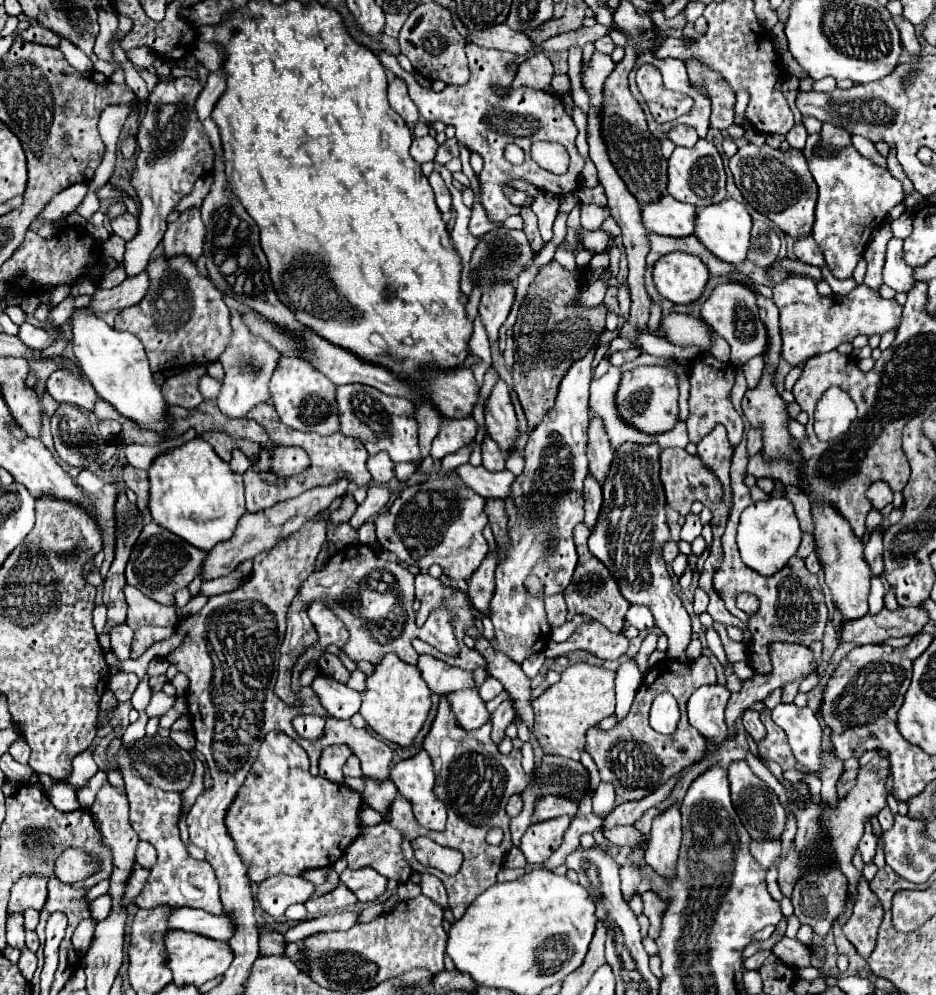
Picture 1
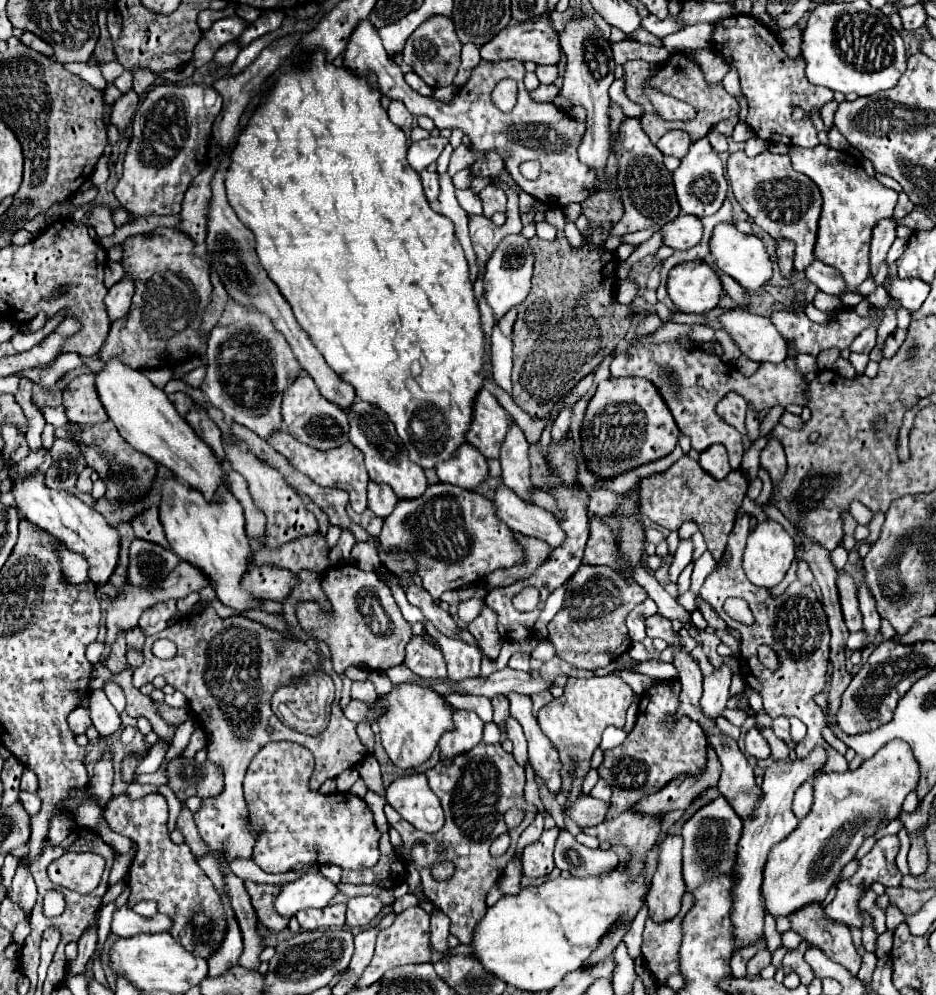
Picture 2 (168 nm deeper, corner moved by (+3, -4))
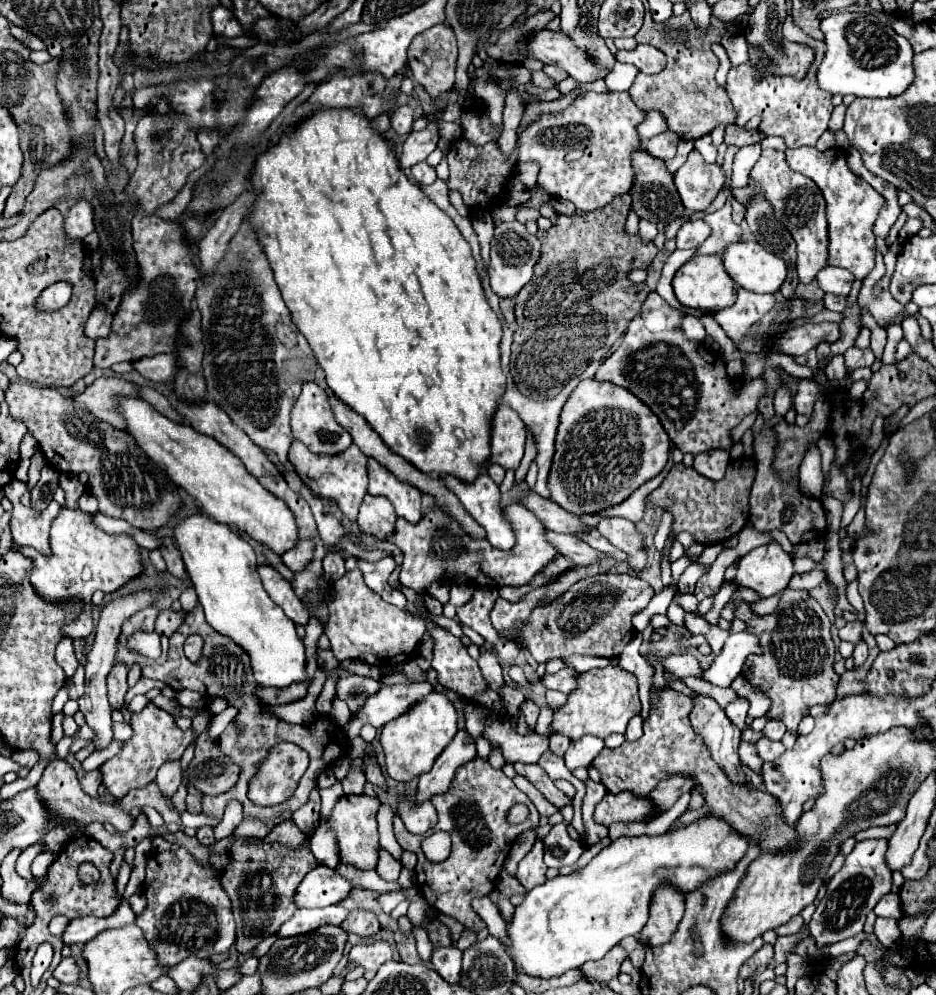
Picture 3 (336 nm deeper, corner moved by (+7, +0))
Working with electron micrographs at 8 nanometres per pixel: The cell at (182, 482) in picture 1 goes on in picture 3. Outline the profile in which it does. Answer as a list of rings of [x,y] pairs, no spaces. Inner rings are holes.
[[[193,513],[175,525],[175,543],[181,551],[189,579],[199,595],[199,603],[205,609],[207,623],[215,631],[231,637],[237,645],[241,645],[251,655],[251,665],[257,683],[261,687],[287,687],[295,681],[307,679],[303,641],[295,631],[295,623],[271,601],[271,597],[263,589],[257,573],[257,557],[249,541],[245,541],[237,529],[227,527],[227,523],[217,523],[209,519],[209,515],[205,513]]]

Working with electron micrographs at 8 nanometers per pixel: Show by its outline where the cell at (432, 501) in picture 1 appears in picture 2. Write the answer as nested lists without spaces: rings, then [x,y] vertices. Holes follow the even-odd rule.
[[[445,483],[427,487],[423,497],[419,499],[399,501],[395,511],[385,519],[379,541],[385,551],[393,547],[403,547],[417,559],[417,575],[421,577],[423,587],[429,591],[433,599],[439,599],[445,591],[459,589],[463,583],[475,585],[481,577],[489,575],[491,571],[509,569],[525,561],[521,543],[515,539],[513,531],[497,517],[493,501],[481,497],[477,491],[467,491],[467,489],[445,485]]]

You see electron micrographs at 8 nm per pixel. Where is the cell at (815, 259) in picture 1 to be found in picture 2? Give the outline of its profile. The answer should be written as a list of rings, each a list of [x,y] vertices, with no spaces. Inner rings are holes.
[[[815,261],[813,265],[809,265],[805,269],[805,275],[811,283],[815,283],[823,293],[829,295],[843,295],[847,293],[847,285],[843,283],[843,277],[839,275],[839,271],[835,271],[835,267],[829,267],[821,261]]]

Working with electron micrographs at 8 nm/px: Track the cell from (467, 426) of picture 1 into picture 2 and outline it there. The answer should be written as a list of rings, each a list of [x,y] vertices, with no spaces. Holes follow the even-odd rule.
[[[469,443],[457,449],[457,455],[451,461],[443,461],[435,467],[441,483],[451,483],[465,489],[477,489],[489,475],[487,459]]]

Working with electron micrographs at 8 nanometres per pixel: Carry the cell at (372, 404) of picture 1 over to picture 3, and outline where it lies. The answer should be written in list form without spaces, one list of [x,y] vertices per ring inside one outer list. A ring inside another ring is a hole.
[[[367,457],[367,471],[369,471],[369,493],[387,497],[397,515],[405,517],[411,523],[417,523],[421,515],[421,493],[417,487],[403,483],[397,475],[393,475],[387,467],[379,461]]]

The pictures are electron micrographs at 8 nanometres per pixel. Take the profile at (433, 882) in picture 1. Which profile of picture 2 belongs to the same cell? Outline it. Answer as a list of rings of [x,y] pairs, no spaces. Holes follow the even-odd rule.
[[[437,909],[431,915],[431,947],[441,955],[449,955],[447,937],[449,937],[449,919],[445,913]]]

